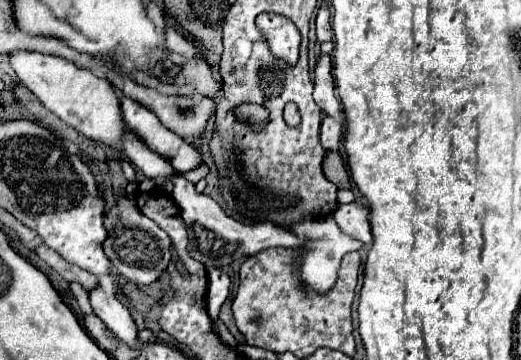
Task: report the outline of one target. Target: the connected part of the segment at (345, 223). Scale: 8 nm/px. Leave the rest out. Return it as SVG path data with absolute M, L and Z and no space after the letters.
M349 203L349 205L339 205L333 211L333 219L337 221L337 225L341 227L343 233L371 245L373 237L371 237L371 227L369 227L369 209L357 203Z

